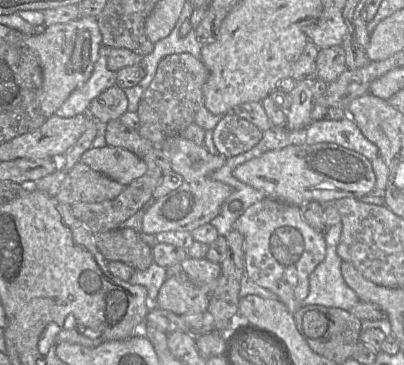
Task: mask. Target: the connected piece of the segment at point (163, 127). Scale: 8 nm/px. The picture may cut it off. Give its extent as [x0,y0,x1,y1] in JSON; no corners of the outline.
[137,53,209,147]

